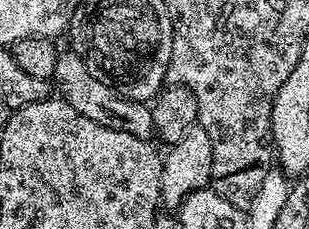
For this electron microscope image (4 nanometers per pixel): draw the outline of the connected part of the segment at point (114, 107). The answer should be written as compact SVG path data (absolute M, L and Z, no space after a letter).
M74 52L60 53L53 79L54 89L58 97L69 104L69 108L77 108L81 116L89 116L89 120L97 120L105 128L117 128L121 132L129 132L131 136L150 139L153 134L153 116L151 106L146 102L135 102L131 98L121 96L109 84L97 80L89 68L85 68L85 60Z

